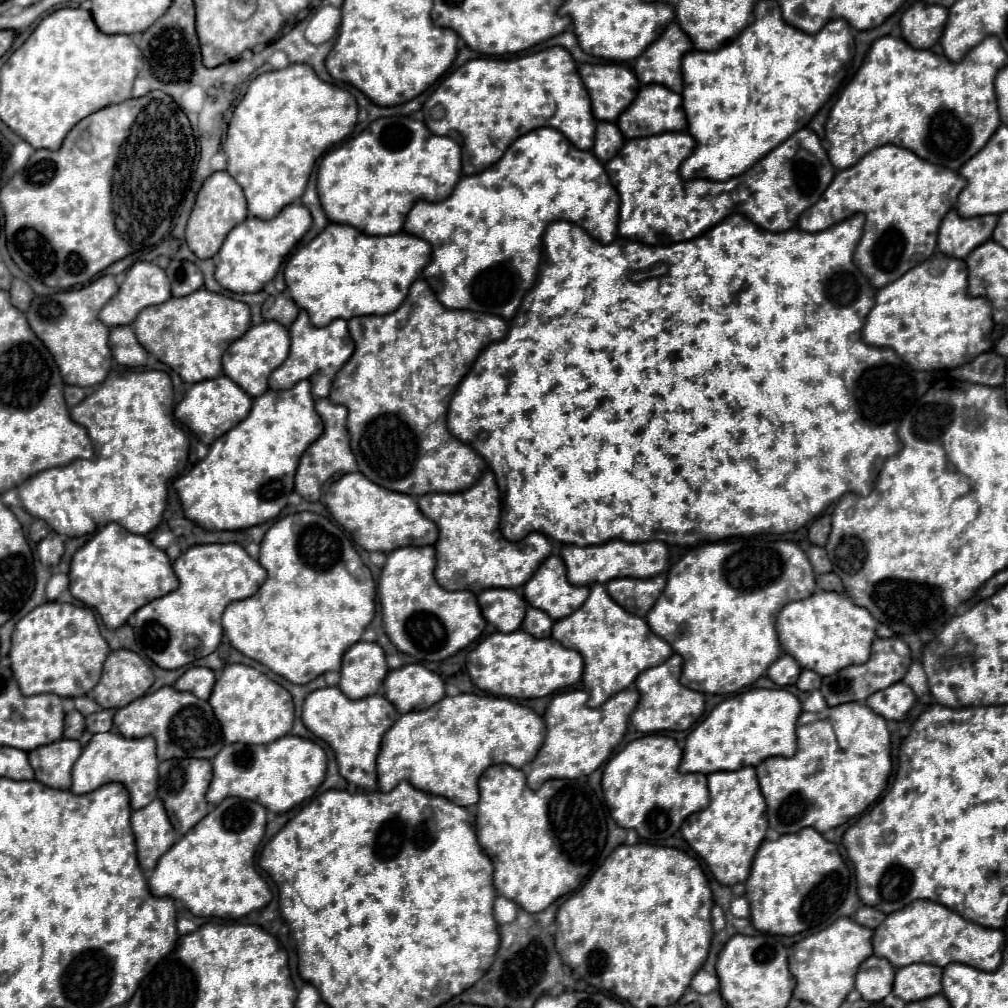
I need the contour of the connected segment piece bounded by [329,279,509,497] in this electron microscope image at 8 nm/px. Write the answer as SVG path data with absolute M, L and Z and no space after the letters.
M417 279L411 289L409 289L409 295L407 299L403 301L403 305L393 311L393 313L387 313L387 315L367 315L367 317L353 317L349 319L349 333L355 341L355 353L351 355L351 359L345 363L345 367L337 373L337 379L333 383L333 389L331 389L331 395L329 399L333 403L339 403L339 405L345 405L349 409L349 417L347 417L347 429L351 433L351 449L353 449L353 455L357 459L357 465L359 465L359 471L371 479L373 483L385 487L385 489L391 489L391 491L399 491L399 493L407 493L407 495L425 495L425 493L431 493L431 491L441 491L441 493L455 493L455 491L465 491L469 489L481 475L483 471L487 469L487 463L485 459L481 459L481 455L477 451L473 451L469 445L461 443L459 439L455 439L449 429L447 429L447 421L441 421L443 417L447 417L447 407L449 407L449 399L453 395L453 391L457 389L459 381L469 373L469 367L473 365L473 361L477 359L477 355L489 345L489 343L495 343L497 339L503 339L509 331L509 323L497 315L489 315L489 313L477 313L477 311L451 311L447 307L443 307L433 289L427 285L425 279Z

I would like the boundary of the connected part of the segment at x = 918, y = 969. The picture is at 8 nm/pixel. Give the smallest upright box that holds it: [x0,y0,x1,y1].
[893,963,941,1003]

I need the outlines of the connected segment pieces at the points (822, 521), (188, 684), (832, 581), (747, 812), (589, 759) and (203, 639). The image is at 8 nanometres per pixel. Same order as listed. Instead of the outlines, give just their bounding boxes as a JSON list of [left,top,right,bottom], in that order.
[[809,513,831,547],[175,667,215,699],[817,573,845,593],[681,767,767,885],[527,689,639,789],[133,543,265,669]]

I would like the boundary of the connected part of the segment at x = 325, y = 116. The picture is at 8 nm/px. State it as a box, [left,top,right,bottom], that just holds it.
[223,63,355,219]

